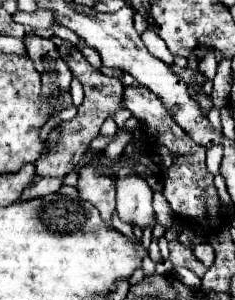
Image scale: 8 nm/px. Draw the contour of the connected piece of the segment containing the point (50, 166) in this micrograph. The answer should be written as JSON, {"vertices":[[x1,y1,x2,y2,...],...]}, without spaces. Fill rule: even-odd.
{"vertices":[[60,45,58,47,58,53,66,59,72,75,82,83,84,87,84,101,82,105,78,107,78,113,74,119,70,121,64,121,62,123,62,129,60,129,60,139,56,145,48,145,46,147,46,153,36,161,36,177,34,181,24,189,22,197,20,199,30,199,30,197,44,197,44,195,50,195,50,193,56,193,62,185,62,177,68,175,72,169,76,169,78,165,82,165,82,157,86,155,88,151,88,145,94,137,100,135,100,127,102,123,112,117,116,121,118,127,124,125,124,121,128,117,132,117,130,111,126,111,120,103,122,103,122,83,120,79,112,79,108,75,102,75,102,71,98,71,96,67,92,67,84,55,74,47,74,45],[66,49,72,53,72,59,66,57]]}

